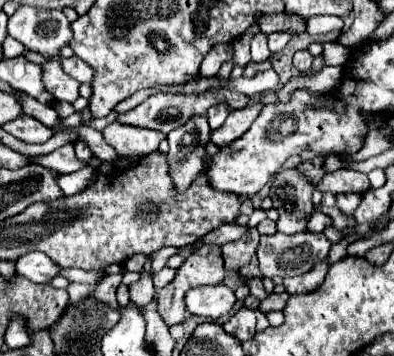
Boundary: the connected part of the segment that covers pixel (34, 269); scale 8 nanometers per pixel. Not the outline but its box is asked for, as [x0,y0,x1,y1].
[16,252,60,282]

